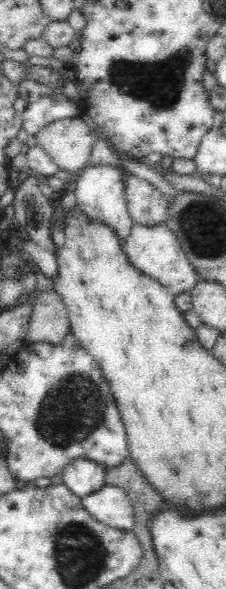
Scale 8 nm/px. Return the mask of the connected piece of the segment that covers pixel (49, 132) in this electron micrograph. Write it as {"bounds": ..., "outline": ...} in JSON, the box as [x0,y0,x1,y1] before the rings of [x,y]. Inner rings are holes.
{"bounds":[36,116,97,173],"outline":[[[79,116],[50,122],[36,134],[36,139],[61,171],[76,173],[89,165],[97,137]]]}

